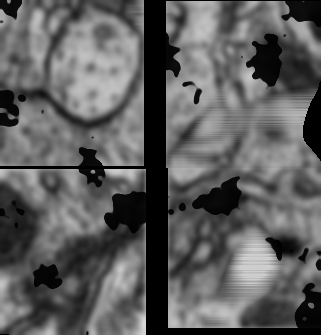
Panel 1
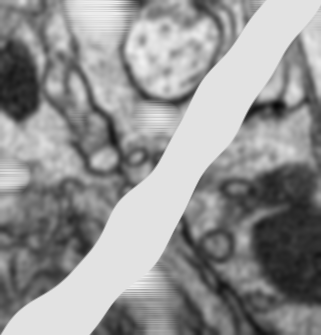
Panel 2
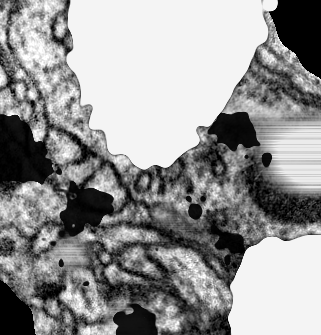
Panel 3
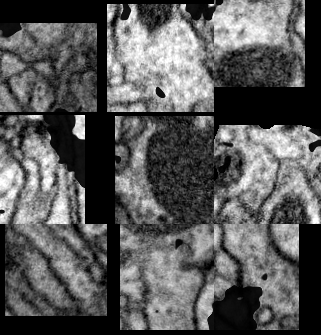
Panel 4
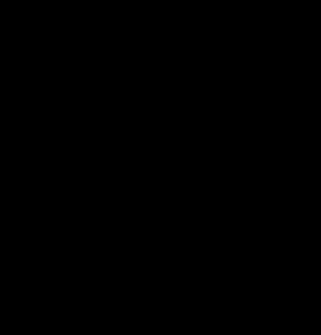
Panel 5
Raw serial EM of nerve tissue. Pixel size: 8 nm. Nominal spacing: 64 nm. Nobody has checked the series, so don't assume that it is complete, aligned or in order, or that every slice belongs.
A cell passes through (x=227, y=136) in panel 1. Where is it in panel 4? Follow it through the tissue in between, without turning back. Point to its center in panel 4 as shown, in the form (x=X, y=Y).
(x=221, y=286)

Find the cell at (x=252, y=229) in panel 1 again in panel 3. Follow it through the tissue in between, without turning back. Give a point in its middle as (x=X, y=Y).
(x=83, y=293)

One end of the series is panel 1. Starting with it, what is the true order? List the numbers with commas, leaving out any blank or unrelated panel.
1, 3, 2, 4

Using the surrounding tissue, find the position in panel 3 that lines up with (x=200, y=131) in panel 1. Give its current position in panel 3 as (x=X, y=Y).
(x=74, y=151)

